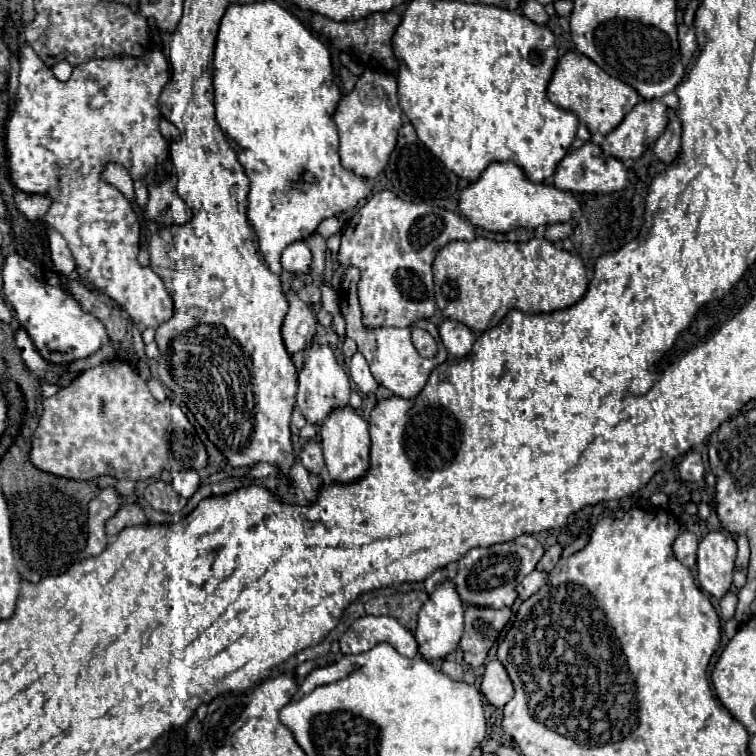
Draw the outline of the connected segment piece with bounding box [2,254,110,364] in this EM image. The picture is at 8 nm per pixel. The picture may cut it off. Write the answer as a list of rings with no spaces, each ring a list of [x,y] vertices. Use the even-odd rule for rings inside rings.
[[[12,254],[4,262],[2,278],[4,278],[4,300],[16,310],[16,318],[18,318],[20,326],[30,334],[34,346],[38,348],[40,356],[46,362],[50,362],[50,364],[70,364],[70,362],[80,360],[80,358],[90,358],[96,350],[100,350],[102,346],[106,346],[110,342],[104,324],[94,314],[86,312],[80,306],[80,302],[64,288],[62,280],[58,278],[56,272],[42,270],[32,260],[26,260],[18,254]]]

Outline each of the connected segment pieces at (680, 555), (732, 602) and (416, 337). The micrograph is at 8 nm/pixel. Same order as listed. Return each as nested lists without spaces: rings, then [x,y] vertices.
[[[682,532],[674,542],[674,556],[688,568],[696,564],[696,550],[698,550],[698,538],[692,532]]]
[[[731,592],[727,593],[720,601],[722,617],[725,620],[733,618],[737,605],[737,596]]]
[[[414,328],[412,330],[412,344],[420,352],[420,356],[424,356],[424,358],[436,356],[436,342],[434,342],[434,338],[426,330]]]

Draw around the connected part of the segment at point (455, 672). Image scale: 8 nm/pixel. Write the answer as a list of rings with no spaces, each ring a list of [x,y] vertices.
[[[446,658],[446,660],[442,662],[440,670],[442,670],[444,674],[448,674],[452,680],[462,680],[462,678],[464,678],[464,668],[462,668],[456,660],[452,660],[452,658]]]

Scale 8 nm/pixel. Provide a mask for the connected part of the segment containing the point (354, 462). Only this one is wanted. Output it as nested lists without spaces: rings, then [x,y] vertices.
[[[350,406],[342,410],[334,410],[320,430],[324,460],[328,468],[328,476],[334,484],[354,484],[370,468],[370,436],[368,436],[368,422],[354,412]]]

